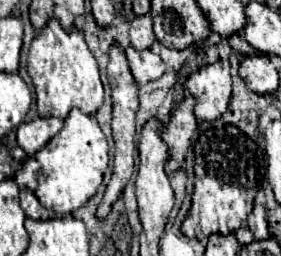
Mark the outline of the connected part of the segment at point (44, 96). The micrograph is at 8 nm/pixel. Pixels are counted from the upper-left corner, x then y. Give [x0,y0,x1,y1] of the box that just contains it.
[28,18,104,120]

